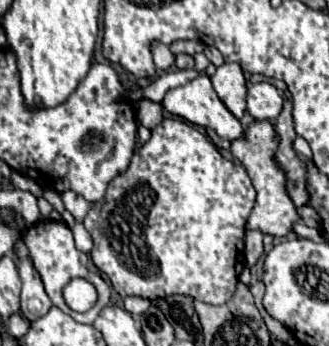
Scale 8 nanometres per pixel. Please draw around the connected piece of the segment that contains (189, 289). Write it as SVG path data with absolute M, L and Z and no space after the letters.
M177 117L165 119L151 131L151 139L135 151L129 169L109 183L107 195L99 203L97 219L95 211L89 213L87 229L95 243L91 259L121 297L137 295L153 301L179 293L221 305L231 299L237 275L245 267L243 235L253 205L255 189L243 165L225 159L211 139L191 123Z

